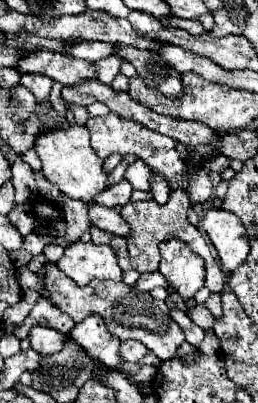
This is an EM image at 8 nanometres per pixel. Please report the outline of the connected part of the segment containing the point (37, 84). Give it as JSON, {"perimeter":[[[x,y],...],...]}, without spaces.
{"perimeter":[[[25,73],[25,75],[21,75],[21,85],[27,87],[35,95],[35,99],[39,103],[43,103],[51,93],[53,79],[45,77],[45,75],[29,75],[29,73]]]}

